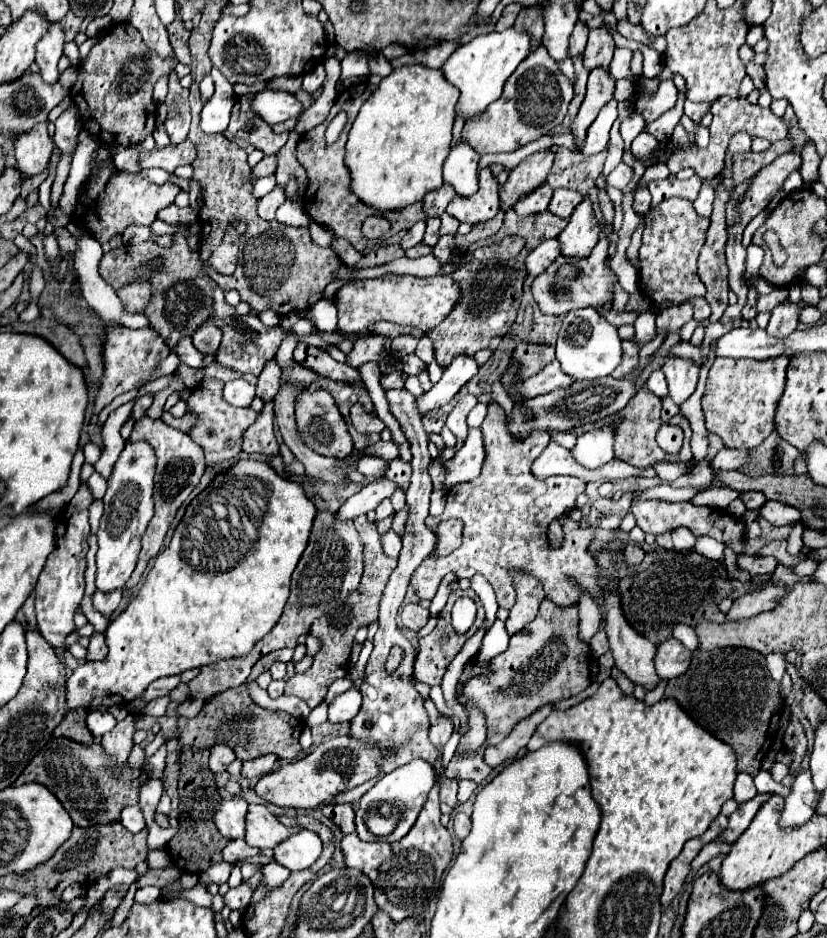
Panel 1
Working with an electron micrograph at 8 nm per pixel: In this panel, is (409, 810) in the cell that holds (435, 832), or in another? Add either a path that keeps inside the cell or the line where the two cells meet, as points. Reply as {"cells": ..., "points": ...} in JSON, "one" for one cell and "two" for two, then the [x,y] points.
{"cells":"two","points":[[355,831],[366,842],[382,841],[392,843],[403,839],[416,823],[424,804],[427,802],[429,793],[437,783]]}

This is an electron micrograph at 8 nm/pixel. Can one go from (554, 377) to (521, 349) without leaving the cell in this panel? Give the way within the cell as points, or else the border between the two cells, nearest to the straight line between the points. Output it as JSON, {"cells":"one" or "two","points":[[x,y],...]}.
{"cells":"two","points":[[523,379],[535,376],[538,372],[541,372],[550,362],[552,362],[553,359],[555,359]]}

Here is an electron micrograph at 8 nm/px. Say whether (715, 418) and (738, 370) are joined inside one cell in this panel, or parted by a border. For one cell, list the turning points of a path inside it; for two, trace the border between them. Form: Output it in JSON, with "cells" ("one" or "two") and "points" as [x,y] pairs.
{"cells":"one","points":[[725,393]]}

